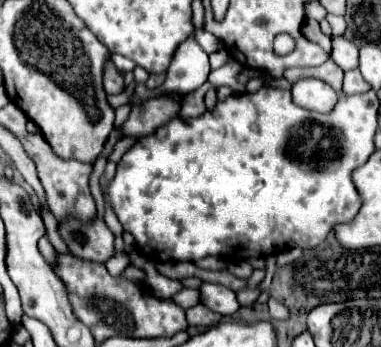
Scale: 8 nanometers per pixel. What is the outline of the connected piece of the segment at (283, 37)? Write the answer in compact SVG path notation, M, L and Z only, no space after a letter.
M279 34L274 39L274 52L277 55L285 55L293 51L295 47L294 39L288 34Z

